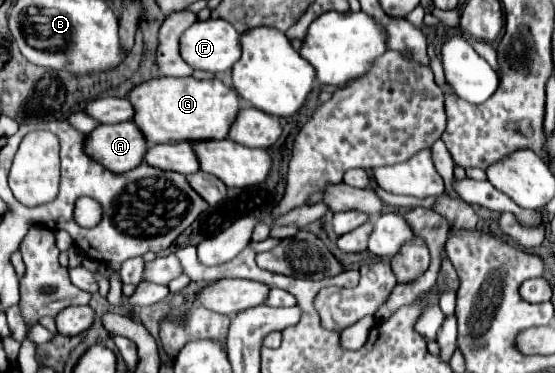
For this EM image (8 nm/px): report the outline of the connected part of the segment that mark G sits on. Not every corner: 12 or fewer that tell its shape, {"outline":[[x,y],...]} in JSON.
{"outline":[[219,79],[127,93],[147,145],[225,139],[239,95]]}

